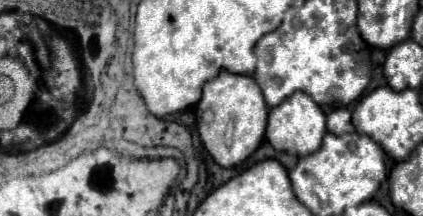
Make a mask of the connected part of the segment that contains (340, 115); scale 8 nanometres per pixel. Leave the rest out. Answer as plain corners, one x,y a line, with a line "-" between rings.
334,109
330,115
328,115
328,131
334,133
334,135
346,135
346,133
352,133
354,127
352,127
352,115
348,109

